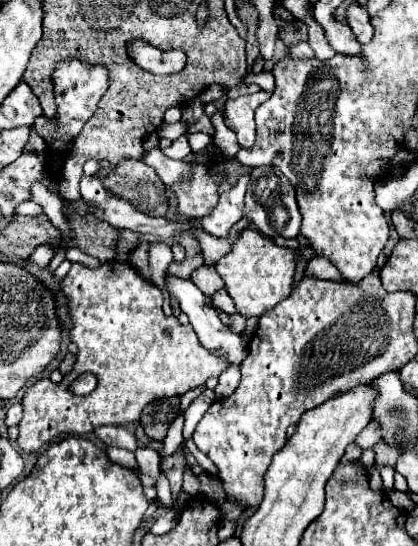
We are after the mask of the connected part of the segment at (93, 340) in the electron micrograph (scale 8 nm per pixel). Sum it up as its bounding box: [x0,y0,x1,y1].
[17,262,225,454]

